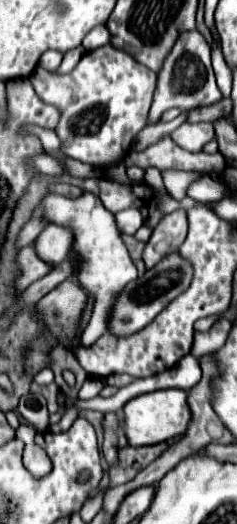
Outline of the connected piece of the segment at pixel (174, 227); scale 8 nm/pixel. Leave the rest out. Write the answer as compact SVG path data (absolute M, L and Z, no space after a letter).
M176 209L168 213L158 223L150 241L146 243L144 257L142 257L146 263L146 269L152 269L158 261L162 261L162 257L166 257L166 253L178 251L186 239L186 233L188 233L186 209Z

